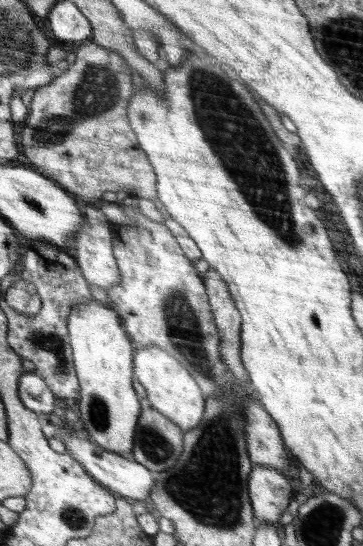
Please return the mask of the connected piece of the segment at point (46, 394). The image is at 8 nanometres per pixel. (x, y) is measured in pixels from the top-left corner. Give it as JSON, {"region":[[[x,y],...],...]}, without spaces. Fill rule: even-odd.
{"region":[[[26,372],[21,377],[20,397],[29,409],[43,413],[45,417],[55,412],[55,400],[58,396],[53,392],[44,375]]]}

